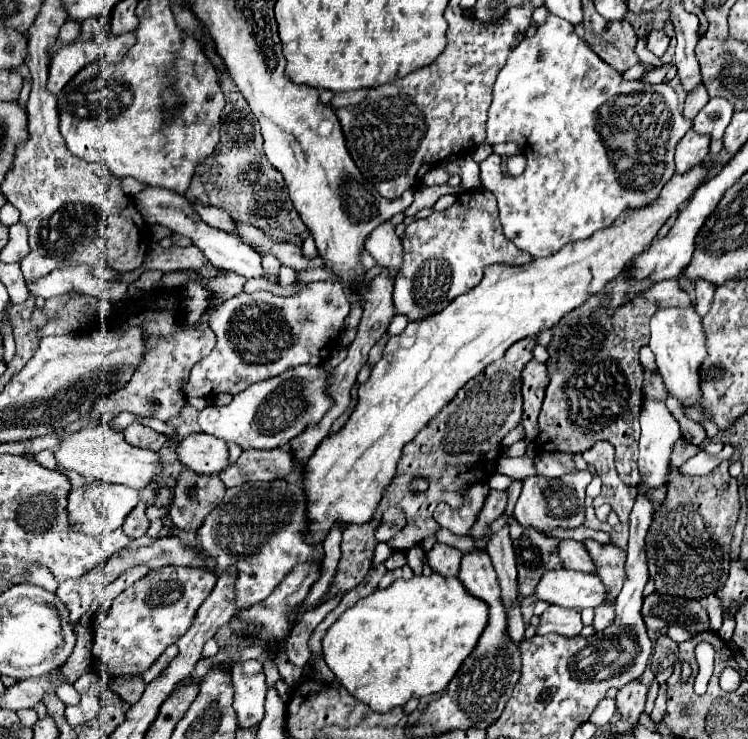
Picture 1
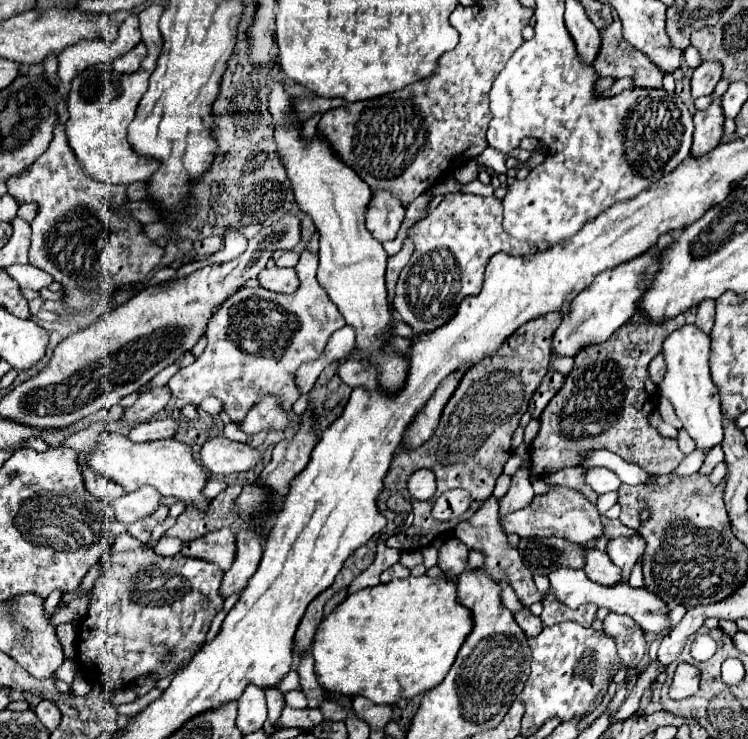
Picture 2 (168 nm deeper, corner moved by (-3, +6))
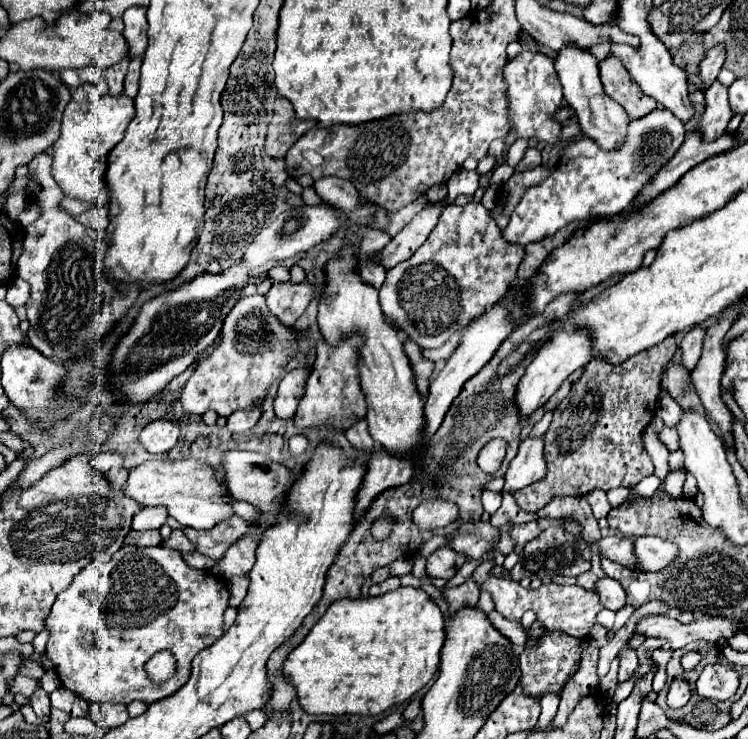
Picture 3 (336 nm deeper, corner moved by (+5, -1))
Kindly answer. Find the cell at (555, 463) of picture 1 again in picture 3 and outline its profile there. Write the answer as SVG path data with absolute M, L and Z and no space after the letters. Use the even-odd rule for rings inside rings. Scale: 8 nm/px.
M670 471L670 473L668 473L668 477L666 477L666 481L664 481L666 491L668 491L670 495L674 495L674 497L676 497L676 495L680 495L682 485L684 485L684 473Z

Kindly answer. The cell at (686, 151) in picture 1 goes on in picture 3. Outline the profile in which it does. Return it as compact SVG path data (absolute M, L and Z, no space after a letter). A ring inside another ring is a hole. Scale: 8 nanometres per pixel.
M714 81L714 85L704 93L704 113L698 119L698 131L704 139L712 141L718 139L724 131L728 121L732 119L732 111L728 107L728 87Z

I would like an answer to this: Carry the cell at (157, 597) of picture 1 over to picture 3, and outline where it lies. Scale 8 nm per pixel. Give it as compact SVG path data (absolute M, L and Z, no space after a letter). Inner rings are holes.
M124 545L124 547L120 547L120 551L116 551L116 555L110 557L110 561L92 561L88 567L84 567L84 569L80 571L80 575L76 575L76 579L72 579L68 591L62 591L62 593L58 595L58 599L56 599L50 615L48 615L48 619L46 619L46 627L50 629L50 639L48 639L48 645L46 645L46 653L48 653L48 657L54 661L56 673L58 673L58 677L60 677L62 685L64 685L66 689L70 689L72 693L76 693L78 697L82 697L84 701L90 701L90 703L110 701L110 703L124 703L124 705L128 705L130 701L140 699L140 701L146 701L146 703L154 703L154 701L158 701L158 699L164 699L164 697L172 695L174 691L178 691L178 689L184 685L184 681L188 679L188 675L190 675L190 663L192 663L192 659L194 659L204 647L212 645L212 643L224 633L224 631L222 631L222 613L224 613L224 609L228 607L228 597L230 597L230 593L228 593L228 585L226 585L224 581L216 579L210 571L200 571L200 569L188 567L188 565L182 561L182 557L180 557L178 551L164 549L164 547L134 547L134 545ZM162 649L168 649L168 651L174 653L174 657L176 657L176 673L174 673L168 681L164 681L164 683L160 683L160 685L154 685L154 683L148 681L148 677L146 677L146 673L144 673L144 663L146 663L156 651L162 651Z

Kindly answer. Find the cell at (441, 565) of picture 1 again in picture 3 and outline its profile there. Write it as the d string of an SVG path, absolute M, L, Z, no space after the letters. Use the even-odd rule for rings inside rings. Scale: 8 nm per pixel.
M440 547L436 549L426 563L426 571L432 577L440 577L440 579L452 579L456 575L456 571L462 567L464 563L464 555L456 555L452 551L452 547Z

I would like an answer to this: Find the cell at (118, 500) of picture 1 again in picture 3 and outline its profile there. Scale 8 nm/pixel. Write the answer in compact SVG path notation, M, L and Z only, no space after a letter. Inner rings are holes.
M142 507L132 517L132 529L134 531L146 531L146 529L160 529L166 523L168 511L166 507Z

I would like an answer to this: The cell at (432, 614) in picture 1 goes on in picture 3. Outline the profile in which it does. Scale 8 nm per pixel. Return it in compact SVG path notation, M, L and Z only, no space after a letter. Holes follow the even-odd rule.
M398 587L396 591L384 593L384 595L378 595L378 597L340 599L340 603L332 603L332 607L328 607L328 611L316 623L316 627L312 627L312 631L306 635L306 639L288 655L288 659L284 661L284 673L296 685L300 705L304 707L304 711L308 711L312 715L344 715L344 713L378 715L378 713L384 713L386 709L390 709L390 707L394 707L398 703L408 701L410 697L414 697L434 677L434 673L438 669L438 663L440 663L440 647L442 647L442 643L444 643L444 617L442 617L442 611L438 609L438 605L422 589Z

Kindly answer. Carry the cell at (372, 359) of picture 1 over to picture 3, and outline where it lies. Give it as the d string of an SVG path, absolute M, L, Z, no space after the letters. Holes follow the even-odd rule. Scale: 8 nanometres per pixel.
M360 419L360 423L354 423L348 431L346 431L346 439L356 445L358 449L370 449L374 451L376 449L376 443L374 439L368 435L368 425L364 419Z

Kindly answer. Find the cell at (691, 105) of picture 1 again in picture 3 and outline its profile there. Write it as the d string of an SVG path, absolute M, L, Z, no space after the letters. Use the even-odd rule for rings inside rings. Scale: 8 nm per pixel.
M718 45L718 47L714 47L714 49L710 49L706 53L704 61L700 63L700 81L702 81L700 91L706 91L716 81L718 71L720 71L720 67L724 63L724 55L726 55L724 45Z

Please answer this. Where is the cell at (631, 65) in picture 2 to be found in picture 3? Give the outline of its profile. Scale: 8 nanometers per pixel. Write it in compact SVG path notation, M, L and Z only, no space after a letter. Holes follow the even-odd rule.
M608 55L600 63L600 79L602 79L602 85L606 87L606 95L616 99L632 119L638 119L658 107L654 99L648 99L640 91L638 83L634 83L626 67L614 55Z

